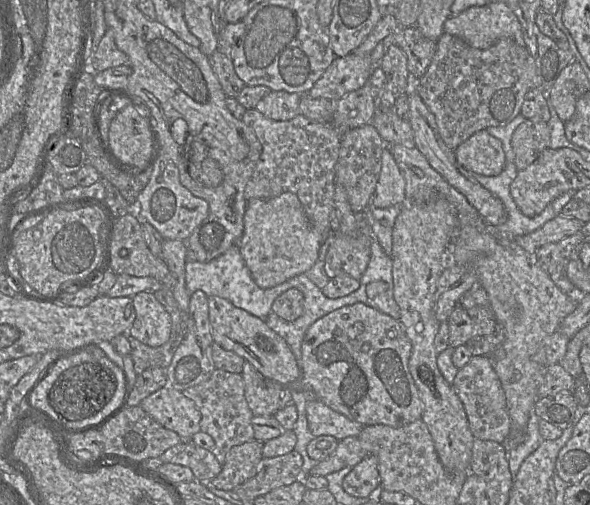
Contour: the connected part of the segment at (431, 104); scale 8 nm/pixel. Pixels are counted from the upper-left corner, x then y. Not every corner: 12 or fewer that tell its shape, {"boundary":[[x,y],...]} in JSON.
{"boundary":[[447,33],[414,89],[455,150],[541,89],[526,46]]}

